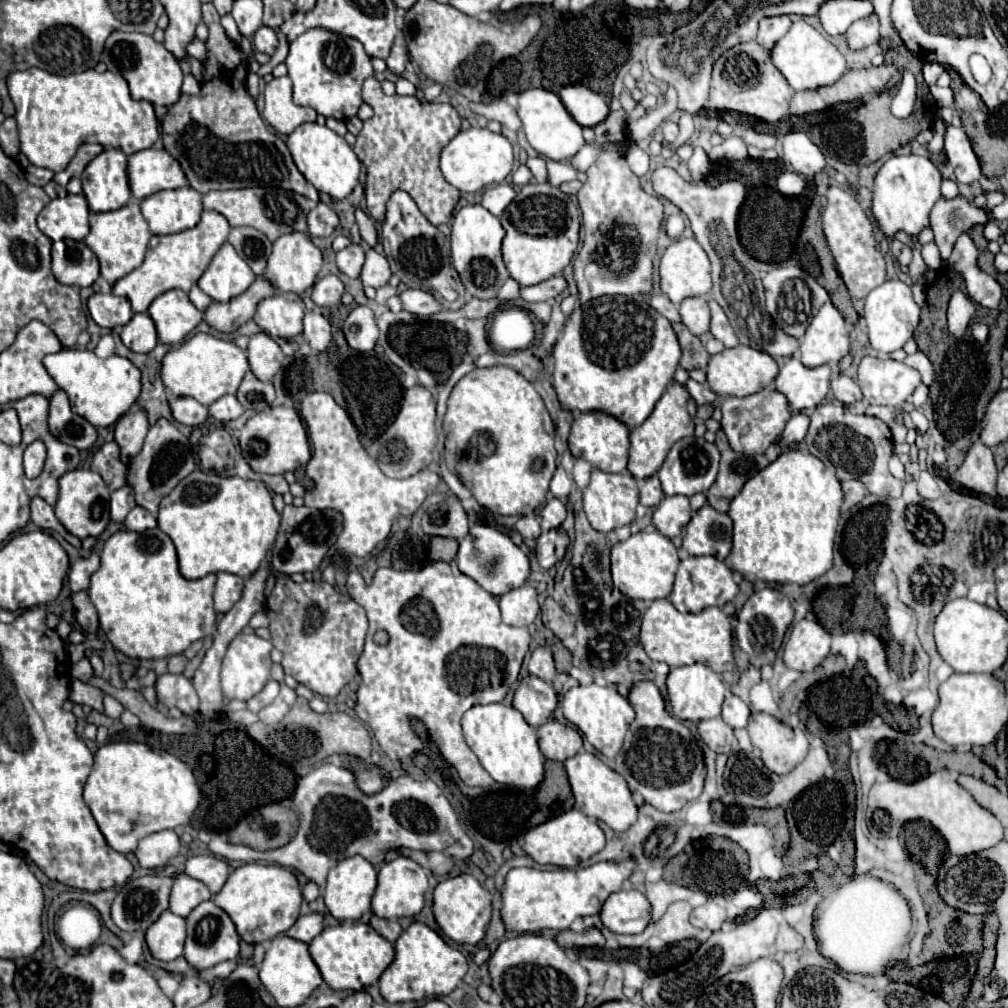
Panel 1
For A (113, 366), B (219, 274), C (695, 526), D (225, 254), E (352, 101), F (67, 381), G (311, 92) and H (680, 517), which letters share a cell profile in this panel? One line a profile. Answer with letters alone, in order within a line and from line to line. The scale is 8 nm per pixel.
A F
B D
C
E G
H

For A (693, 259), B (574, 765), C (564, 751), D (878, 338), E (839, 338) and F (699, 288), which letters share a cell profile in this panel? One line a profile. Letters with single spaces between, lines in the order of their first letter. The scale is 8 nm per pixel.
A F
B
C
D
E

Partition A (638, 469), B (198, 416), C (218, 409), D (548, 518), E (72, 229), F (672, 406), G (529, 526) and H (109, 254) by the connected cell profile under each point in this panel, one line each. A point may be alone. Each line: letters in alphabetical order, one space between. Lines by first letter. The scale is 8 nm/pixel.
A F
B
C
D
E
G
H

